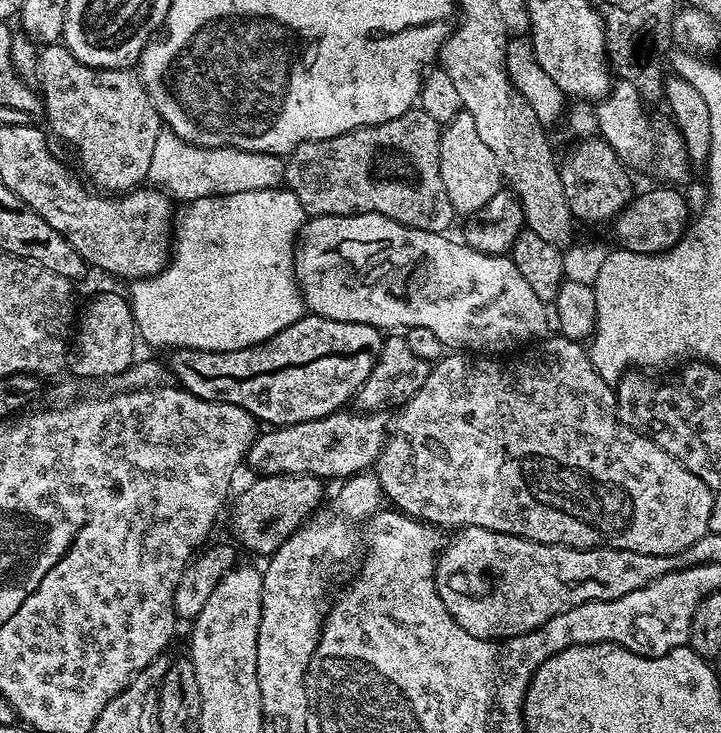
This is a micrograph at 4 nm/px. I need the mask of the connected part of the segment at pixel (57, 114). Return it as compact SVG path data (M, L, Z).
M60 42L43 45L39 51L39 91L42 93L44 116L48 120L47 127L51 135L72 144L76 160L80 163L79 171L93 189L104 194L123 194L141 187L148 180L150 157L154 155L154 142L158 142L160 137L162 121L144 87L140 85L139 75L126 68L86 66L78 62L78 58L74 58L74 54L70 54L70 50Z

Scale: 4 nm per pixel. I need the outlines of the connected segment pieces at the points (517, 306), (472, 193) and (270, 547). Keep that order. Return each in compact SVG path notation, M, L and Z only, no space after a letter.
M362 214L361 216L314 216L305 223L296 246L296 282L300 286L300 294L304 297L304 307L313 316L334 318L338 322L362 322L381 330L407 330L426 326L442 342L445 349L463 350L468 354L508 354L511 348L519 344L527 345L529 342L539 341L549 335L550 312L549 309L530 290L526 278L518 274L518 266L507 256L491 256L482 254L478 250L469 248L459 239L447 240L447 235L439 232L427 232L417 228L407 228L404 224L394 222L382 214Z
M461 110L449 124L443 125L440 133L440 173L442 186L446 186L446 194L450 194L454 210L464 218L486 206L494 194L502 191L498 158L494 158L494 150L482 142L474 118L470 118L466 111Z
M262 476L253 481L249 488L242 489L236 496L231 539L241 549L249 548L261 558L267 558L321 507L325 481L318 476Z

